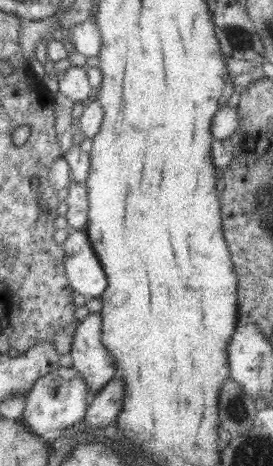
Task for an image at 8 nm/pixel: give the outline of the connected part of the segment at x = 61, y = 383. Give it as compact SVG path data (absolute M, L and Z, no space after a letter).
M62 363L57 370L45 374L32 384L25 395L23 414L17 420L26 430L40 437L54 428L65 428L81 421L89 401L90 393L84 380L74 368Z

